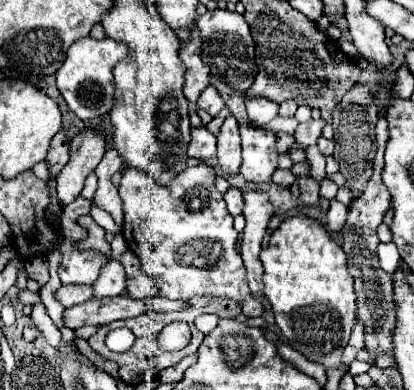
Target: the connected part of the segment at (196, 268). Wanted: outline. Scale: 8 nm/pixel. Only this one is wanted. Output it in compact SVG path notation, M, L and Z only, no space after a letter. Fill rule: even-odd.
M209 166L187 168L171 182L171 186L159 186L155 180L139 174L137 170L123 170L119 186L123 200L123 238L129 250L141 258L141 268L159 286L159 296L169 300L191 300L195 296L219 296L231 298L241 304L243 316L261 316L261 302L253 302L247 286L247 272L237 248L239 232L233 228L233 216L227 212L223 196L215 188L215 172Z

